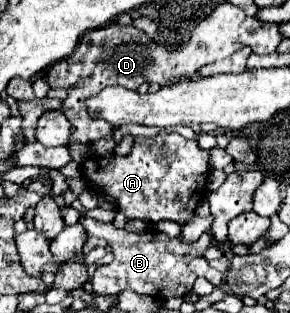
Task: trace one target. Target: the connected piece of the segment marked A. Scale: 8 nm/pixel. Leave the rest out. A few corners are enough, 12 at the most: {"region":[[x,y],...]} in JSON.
{"region":[[181,134],[89,156],[83,176],[127,218],[185,224],[209,152]]}

